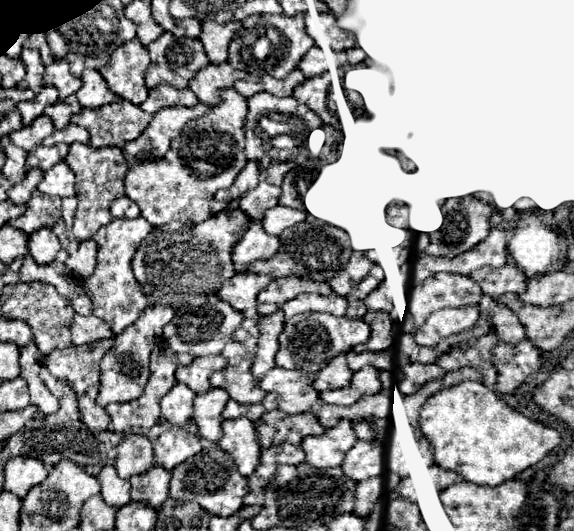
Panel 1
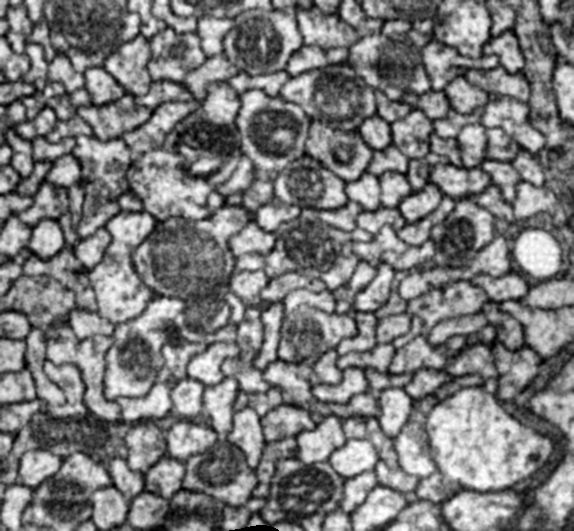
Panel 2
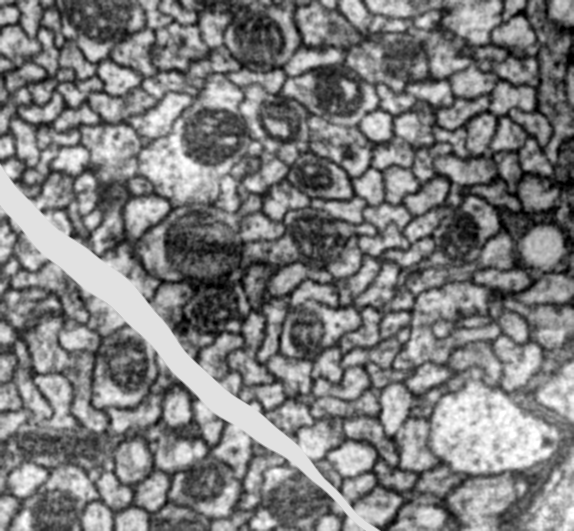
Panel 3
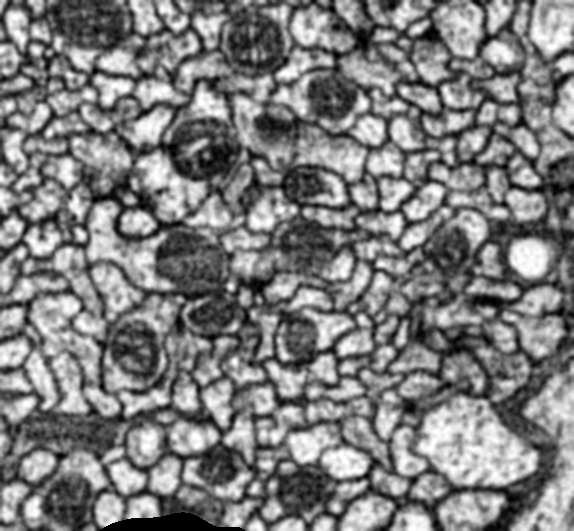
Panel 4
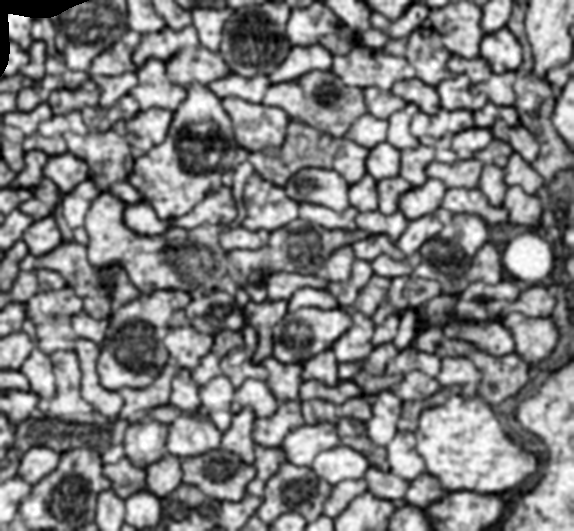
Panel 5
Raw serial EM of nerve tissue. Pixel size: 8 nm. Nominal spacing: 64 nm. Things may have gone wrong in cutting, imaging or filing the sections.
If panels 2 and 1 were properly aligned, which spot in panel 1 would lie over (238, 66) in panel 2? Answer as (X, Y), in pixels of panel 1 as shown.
(240, 70)

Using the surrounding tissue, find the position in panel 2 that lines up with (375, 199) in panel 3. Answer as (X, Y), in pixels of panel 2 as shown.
(370, 205)

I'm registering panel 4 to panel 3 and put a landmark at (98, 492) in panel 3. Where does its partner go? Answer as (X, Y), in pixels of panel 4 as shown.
(110, 478)

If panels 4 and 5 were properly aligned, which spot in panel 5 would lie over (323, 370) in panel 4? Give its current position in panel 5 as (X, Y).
(323, 370)

